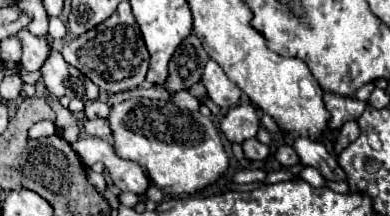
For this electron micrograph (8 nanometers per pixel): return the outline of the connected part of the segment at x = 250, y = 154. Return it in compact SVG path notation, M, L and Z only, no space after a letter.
M249 138L241 146L243 146L245 158L253 160L253 162L263 162L267 158L267 154L269 154L269 146L261 144L257 138Z

